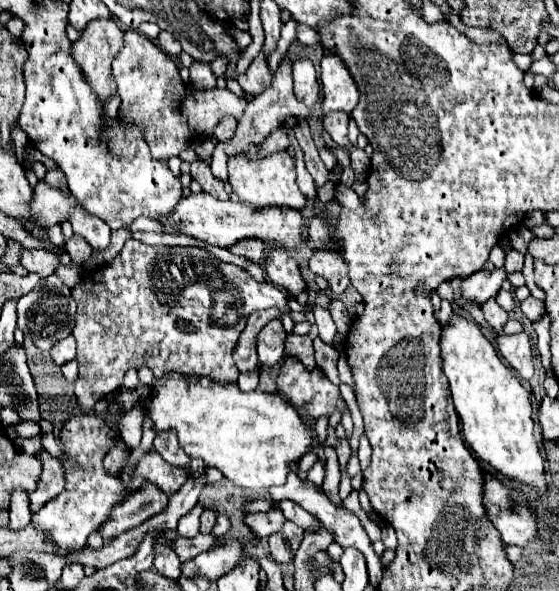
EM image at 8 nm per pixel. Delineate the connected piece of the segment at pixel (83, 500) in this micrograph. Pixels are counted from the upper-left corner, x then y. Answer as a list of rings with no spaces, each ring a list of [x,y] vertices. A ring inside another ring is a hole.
[[[95,415],[73,417],[65,423],[61,431],[63,451],[69,459],[69,465],[65,465],[67,475],[65,493],[57,495],[45,507],[41,507],[37,513],[31,515],[31,525],[43,531],[45,539],[55,543],[55,547],[71,551],[83,549],[87,545],[89,533],[97,531],[109,519],[113,505],[125,499],[123,483],[103,469],[103,457],[113,447],[115,439],[117,435],[109,429],[109,425]],[[71,463],[75,463],[75,467]]]

